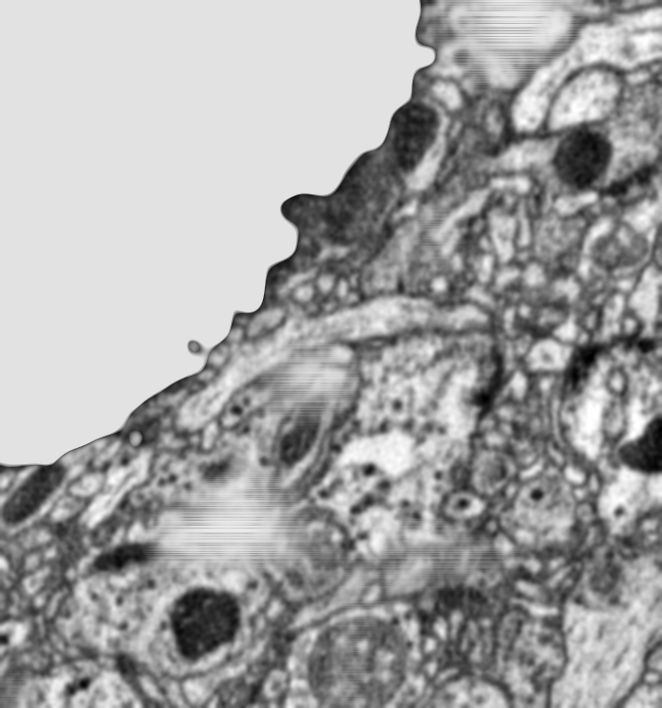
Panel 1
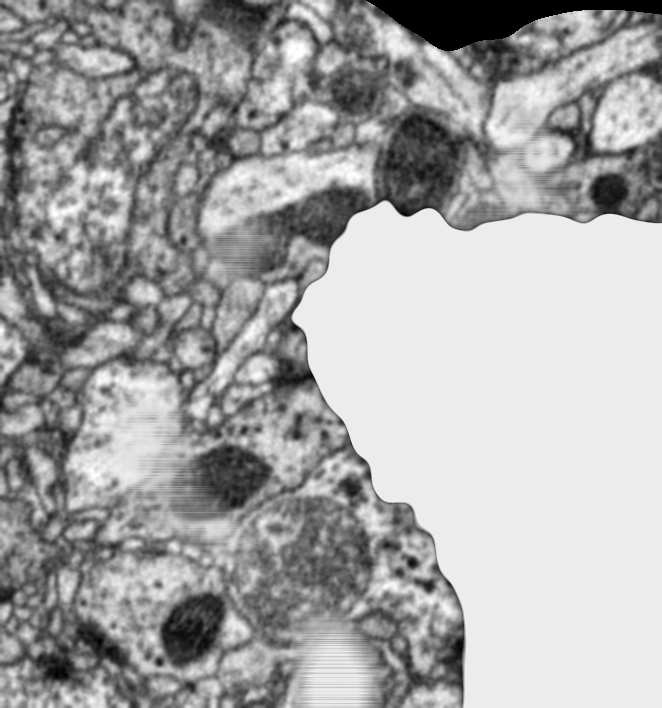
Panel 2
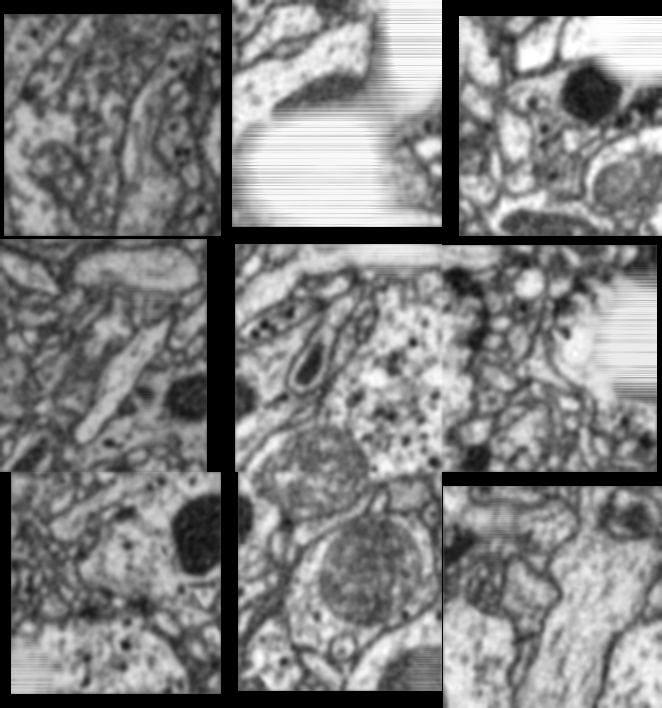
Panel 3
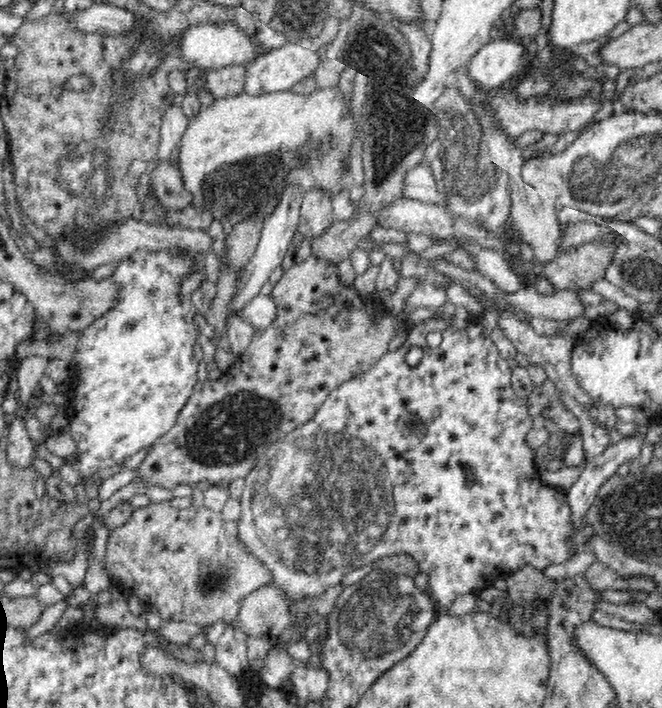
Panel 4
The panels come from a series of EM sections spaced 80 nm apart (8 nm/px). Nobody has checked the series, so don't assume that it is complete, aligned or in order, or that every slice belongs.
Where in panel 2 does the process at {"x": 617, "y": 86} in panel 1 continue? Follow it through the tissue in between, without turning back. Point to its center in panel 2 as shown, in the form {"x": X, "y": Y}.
{"x": 635, "y": 109}

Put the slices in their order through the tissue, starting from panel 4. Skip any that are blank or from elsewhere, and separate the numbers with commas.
4, 2, 3, 1

